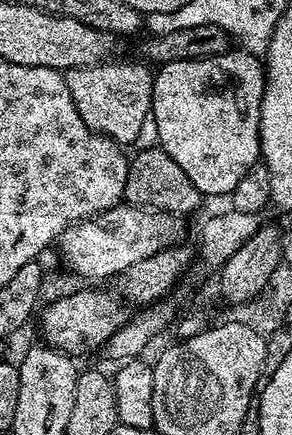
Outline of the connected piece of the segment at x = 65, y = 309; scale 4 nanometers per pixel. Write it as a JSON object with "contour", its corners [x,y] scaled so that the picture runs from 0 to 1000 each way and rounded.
{"contour":[[[250,671],[240,680],[209,676],[164,706],[154,720],[137,720],[140,772],[154,779],[144,784],[164,798],[253,823],[274,821],[274,809],[305,809],[315,800],[356,802],[435,733],[432,692],[411,678],[384,680],[373,671]]]}

